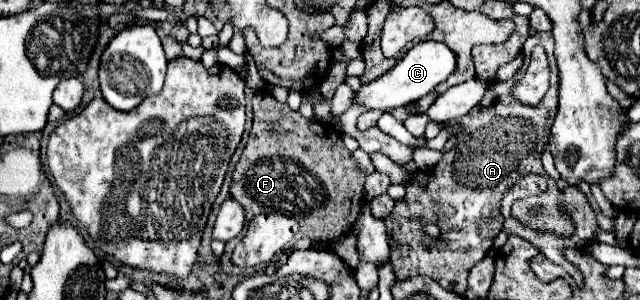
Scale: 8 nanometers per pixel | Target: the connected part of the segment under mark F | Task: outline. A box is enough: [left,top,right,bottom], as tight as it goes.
[230,91,368,243]

